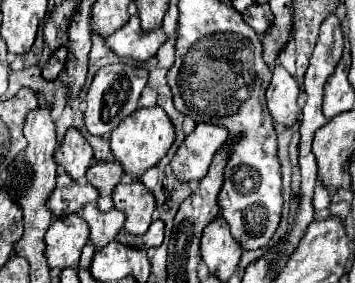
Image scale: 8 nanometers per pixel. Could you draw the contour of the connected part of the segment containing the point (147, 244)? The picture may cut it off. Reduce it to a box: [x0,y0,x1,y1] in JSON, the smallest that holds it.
[119,220,165,248]

